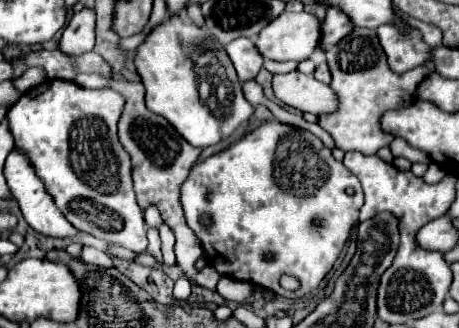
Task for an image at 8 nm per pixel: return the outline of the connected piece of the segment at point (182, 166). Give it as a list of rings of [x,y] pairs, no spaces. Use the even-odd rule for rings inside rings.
[[[109,79],[105,81],[105,87],[115,89],[117,93],[121,93],[125,97],[125,107],[123,113],[119,117],[119,141],[123,145],[123,149],[129,153],[131,157],[131,177],[133,177],[133,191],[137,195],[137,203],[141,209],[147,209],[149,205],[155,205],[163,217],[163,223],[169,225],[175,233],[175,255],[177,255],[177,265],[181,267],[181,271],[197,281],[201,287],[205,289],[215,289],[217,281],[219,281],[219,273],[215,269],[203,269],[197,271],[195,269],[195,261],[203,255],[203,249],[197,241],[197,237],[191,233],[191,229],[185,223],[185,215],[179,203],[179,187],[185,181],[185,177],[189,175],[191,167],[195,165],[195,161],[199,159],[203,149],[195,149],[193,145],[189,145],[183,137],[179,137],[179,133],[167,123],[167,119],[163,119],[161,115],[151,113],[145,107],[145,87],[139,81],[125,81],[125,79]]]

